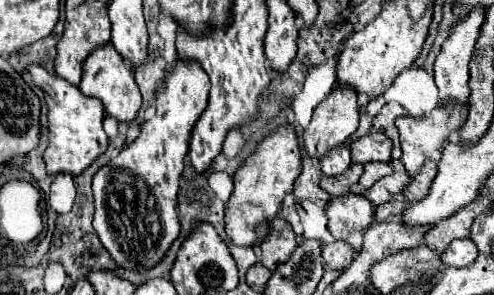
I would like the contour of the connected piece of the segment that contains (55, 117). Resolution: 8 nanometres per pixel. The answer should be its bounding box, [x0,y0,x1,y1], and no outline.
[28,65,108,177]

